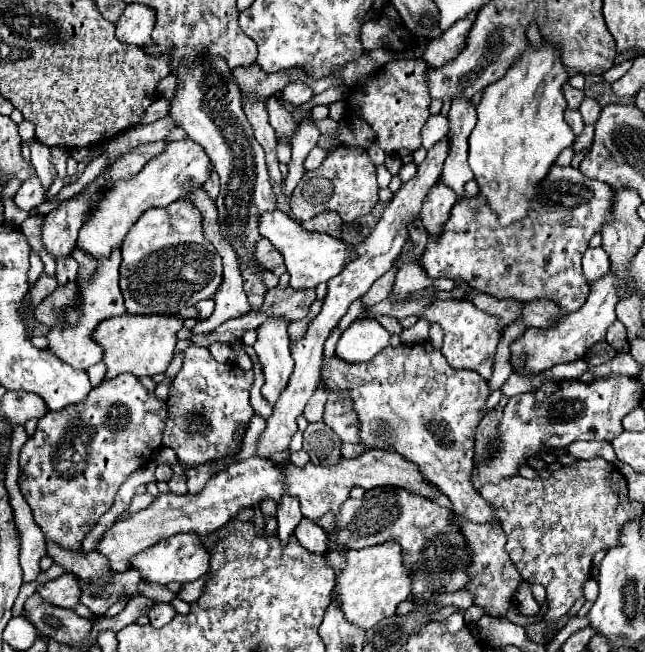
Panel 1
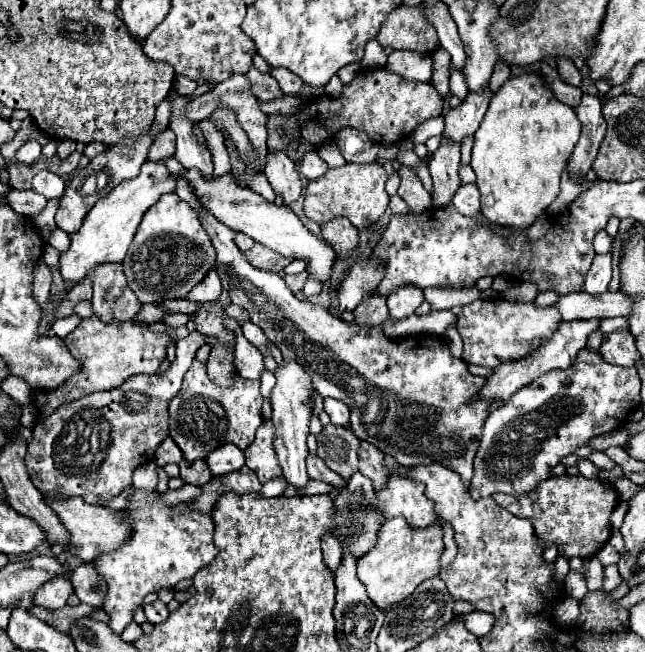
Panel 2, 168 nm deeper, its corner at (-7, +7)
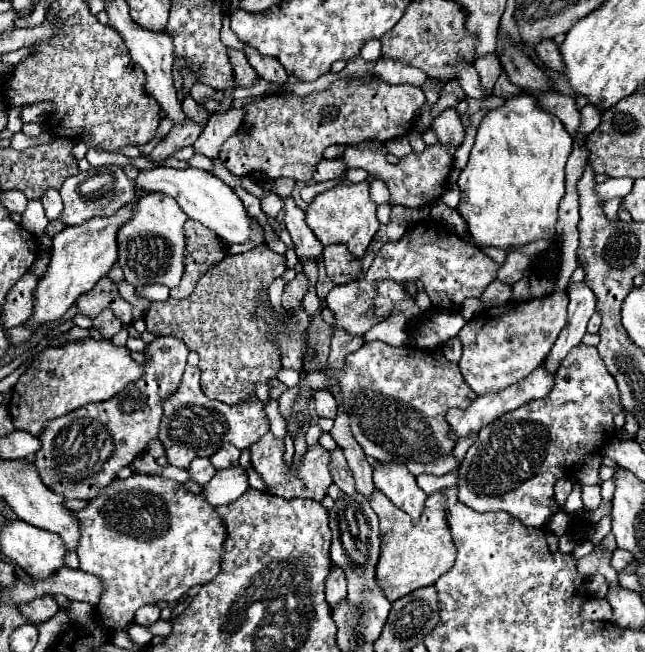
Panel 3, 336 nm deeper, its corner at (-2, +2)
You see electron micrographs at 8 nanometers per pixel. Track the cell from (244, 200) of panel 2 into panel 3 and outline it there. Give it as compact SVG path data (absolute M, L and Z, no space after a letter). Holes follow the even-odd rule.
M167 166L139 170L139 176L135 178L135 186L145 192L161 192L175 198L181 210L187 214L187 218L201 222L205 228L213 230L227 244L243 244L249 240L251 216L247 214L243 202L223 180L219 180L217 176L205 170L197 170L197 168L175 170Z

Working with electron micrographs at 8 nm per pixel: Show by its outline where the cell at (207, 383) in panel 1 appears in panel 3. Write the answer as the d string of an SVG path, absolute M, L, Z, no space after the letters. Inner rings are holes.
M185 366L179 388L165 402L165 412L161 418L159 440L165 448L165 456L171 466L187 468L197 456L213 456L223 444L235 444L237 448L249 448L263 434L269 432L269 422L263 414L263 404L251 398L239 406L227 406L217 400L209 400L199 386L199 368Z

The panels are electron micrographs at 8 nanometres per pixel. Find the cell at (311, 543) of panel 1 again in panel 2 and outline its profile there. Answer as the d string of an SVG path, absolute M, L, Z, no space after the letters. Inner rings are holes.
M324 533L320 545L322 545L322 553L324 553L324 563L334 571L342 559L342 547L340 547L338 539L332 533Z

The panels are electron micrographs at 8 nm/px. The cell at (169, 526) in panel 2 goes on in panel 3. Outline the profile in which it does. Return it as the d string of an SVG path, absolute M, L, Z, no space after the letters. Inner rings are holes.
M133 474L125 480L117 478L101 490L101 494L87 502L83 510L75 510L73 516L79 522L79 570L103 578L105 590L97 612L107 620L111 628L123 628L133 620L137 608L145 604L157 604L159 600L177 602L191 586L203 586L211 582L221 568L221 554L225 544L225 526L219 514L201 494L185 490L183 484L151 474Z

